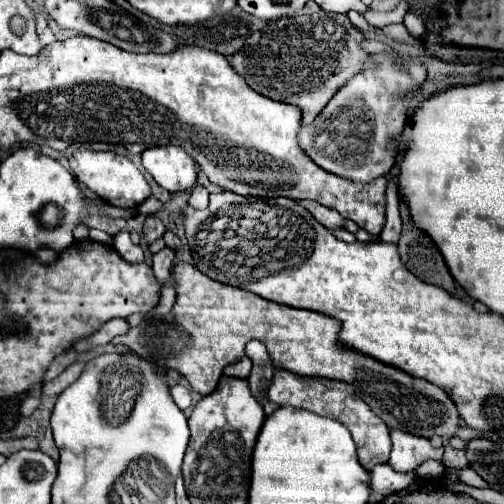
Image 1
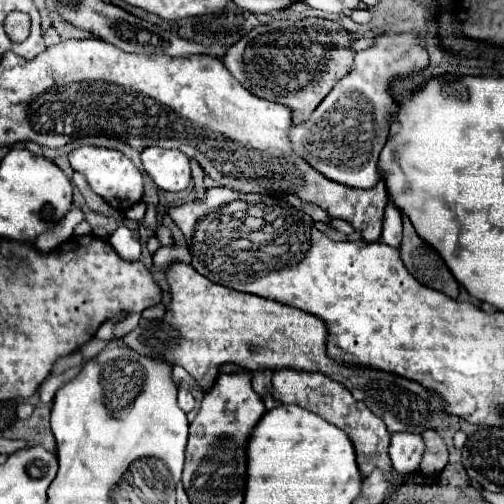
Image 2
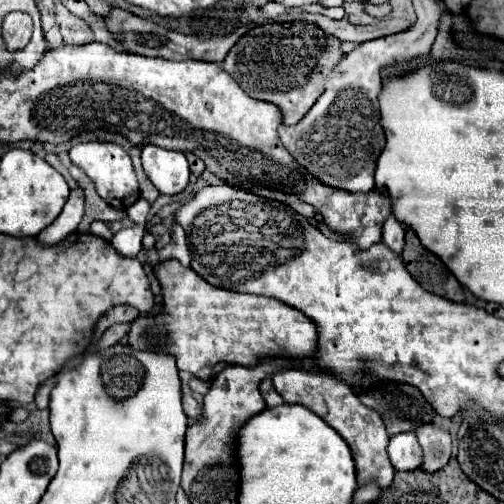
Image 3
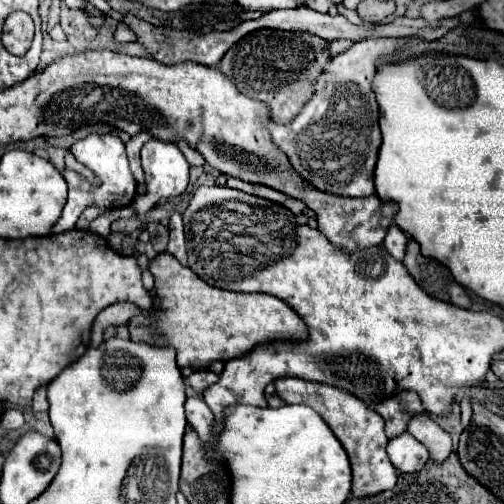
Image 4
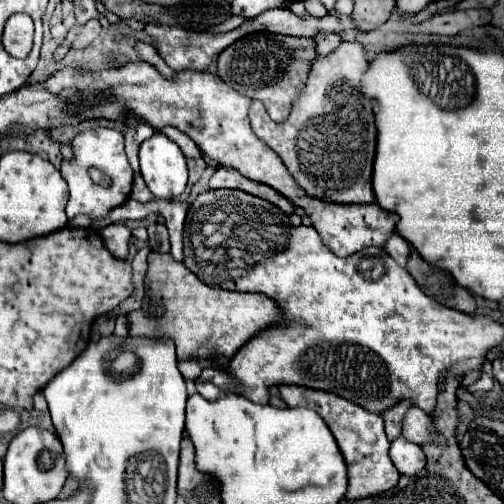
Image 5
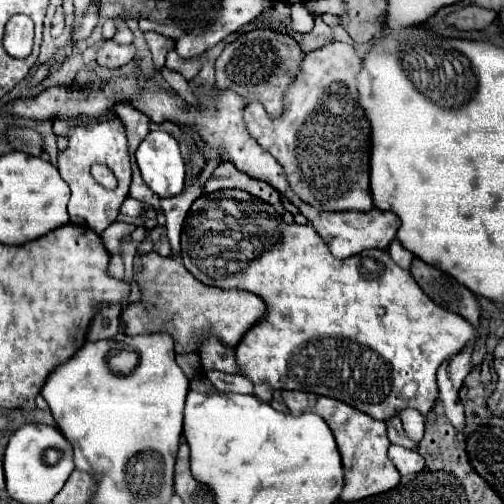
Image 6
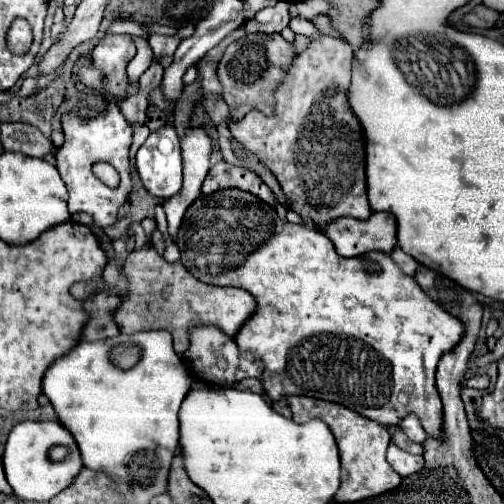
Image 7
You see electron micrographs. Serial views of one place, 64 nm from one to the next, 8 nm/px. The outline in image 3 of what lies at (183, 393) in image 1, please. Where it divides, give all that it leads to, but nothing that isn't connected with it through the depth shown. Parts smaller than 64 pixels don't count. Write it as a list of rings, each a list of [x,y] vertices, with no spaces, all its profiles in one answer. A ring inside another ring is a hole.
[[[184,394],[182,404],[184,404],[184,412],[186,412],[188,418],[194,418],[194,420],[202,418],[202,406],[190,394]]]

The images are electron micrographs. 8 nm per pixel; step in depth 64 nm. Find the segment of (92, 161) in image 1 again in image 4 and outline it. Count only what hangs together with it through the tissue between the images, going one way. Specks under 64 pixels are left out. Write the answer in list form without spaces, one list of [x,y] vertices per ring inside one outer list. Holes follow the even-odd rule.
[[[88,134],[86,138],[76,140],[70,150],[80,164],[88,166],[102,180],[100,188],[70,188],[70,200],[72,200],[74,216],[82,214],[82,210],[86,210],[88,206],[108,210],[112,206],[124,208],[124,206],[132,204],[132,200],[136,196],[136,180],[132,178],[132,172],[128,166],[124,142],[116,134]]]

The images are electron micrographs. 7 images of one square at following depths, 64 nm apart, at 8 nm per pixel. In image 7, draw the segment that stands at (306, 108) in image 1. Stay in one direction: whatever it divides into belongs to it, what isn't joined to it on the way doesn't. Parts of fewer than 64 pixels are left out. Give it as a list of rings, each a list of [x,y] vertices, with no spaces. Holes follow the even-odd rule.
[[[252,34],[242,36],[234,40],[220,64],[218,64],[218,78],[222,82],[224,100],[230,106],[232,118],[238,122],[248,114],[250,110],[260,110],[262,114],[272,114],[272,96],[276,90],[276,84],[284,78],[284,72],[294,60],[294,48],[290,42],[286,42],[280,34]]]

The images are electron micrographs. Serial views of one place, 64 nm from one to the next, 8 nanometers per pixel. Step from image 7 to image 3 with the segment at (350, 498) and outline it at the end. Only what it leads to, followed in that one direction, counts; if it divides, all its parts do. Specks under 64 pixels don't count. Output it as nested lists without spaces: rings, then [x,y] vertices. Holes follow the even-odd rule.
[[[282,370],[272,376],[276,392],[284,398],[286,404],[302,404],[316,412],[328,426],[332,426],[350,446],[354,464],[356,464],[356,480],[358,486],[366,486],[368,482],[376,482],[378,488],[388,488],[394,480],[394,466],[388,460],[386,446],[388,434],[384,428],[382,418],[372,410],[366,408],[360,398],[352,392],[350,386],[326,376],[322,372],[306,372],[306,370]]]

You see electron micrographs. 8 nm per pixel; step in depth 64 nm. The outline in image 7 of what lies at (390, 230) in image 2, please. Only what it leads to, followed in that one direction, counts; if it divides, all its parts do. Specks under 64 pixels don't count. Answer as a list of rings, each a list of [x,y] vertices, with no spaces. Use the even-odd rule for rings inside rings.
[[[398,246],[392,250],[390,256],[392,256],[392,260],[402,268],[404,274],[408,274],[408,276],[414,276],[414,274],[416,274],[416,270],[418,270],[420,264],[418,264],[412,256],[408,256],[406,252],[402,252]]]

